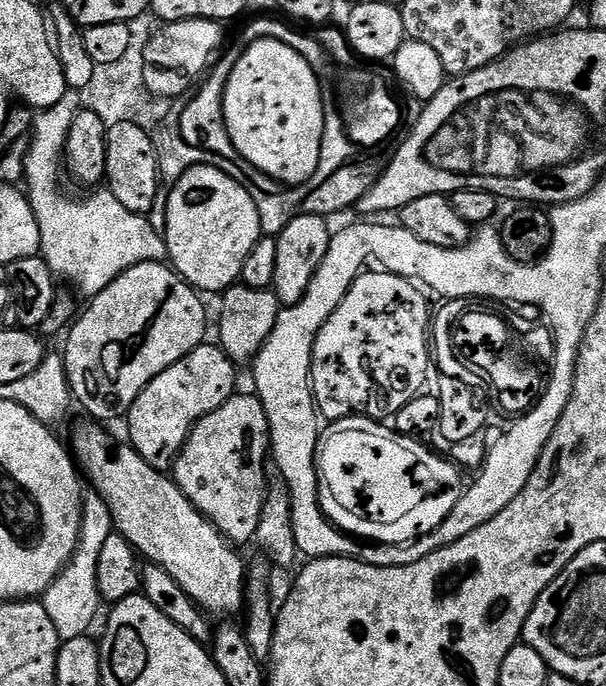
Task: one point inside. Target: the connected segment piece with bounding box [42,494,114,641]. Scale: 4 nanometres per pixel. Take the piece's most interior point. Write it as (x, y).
(73, 600)

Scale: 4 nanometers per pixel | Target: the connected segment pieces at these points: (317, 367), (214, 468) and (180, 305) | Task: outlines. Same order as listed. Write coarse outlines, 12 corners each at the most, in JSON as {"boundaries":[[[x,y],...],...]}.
{"boundaries":[[[363,271],[315,338],[328,422],[388,417],[429,379],[425,291]],[[233,394],[170,469],[233,546],[255,541],[266,410]],[[130,266],[67,329],[75,403],[116,420],[205,343],[201,293]]]}

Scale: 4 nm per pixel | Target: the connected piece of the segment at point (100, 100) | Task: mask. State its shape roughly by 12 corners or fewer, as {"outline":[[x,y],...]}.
{"outline":[[151,15],[127,21],[130,46],[79,89],[104,125],[152,130],[169,101],[144,85]]}

